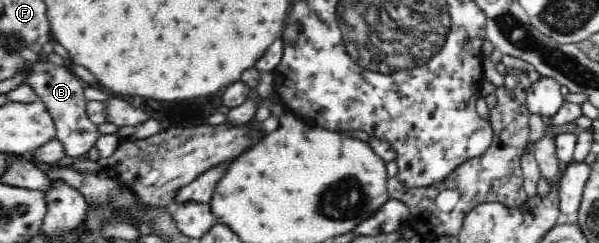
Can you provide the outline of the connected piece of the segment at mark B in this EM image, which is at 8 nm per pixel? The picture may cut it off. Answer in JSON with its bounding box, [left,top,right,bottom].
[19,61,101,158]

